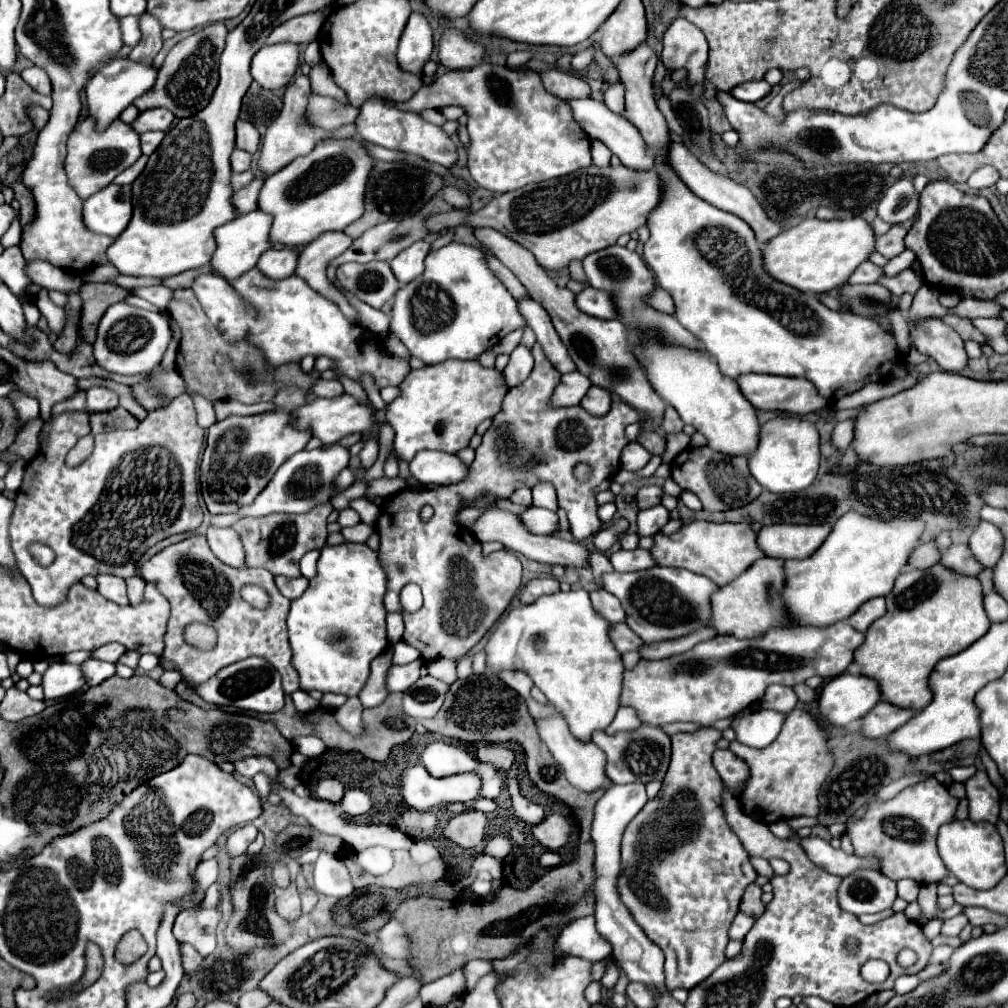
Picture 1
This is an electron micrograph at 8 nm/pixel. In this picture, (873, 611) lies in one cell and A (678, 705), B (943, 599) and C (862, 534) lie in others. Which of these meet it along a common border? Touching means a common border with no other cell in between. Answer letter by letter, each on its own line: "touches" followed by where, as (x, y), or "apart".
A: touches (854, 627)
B: touches (879, 617)
C: touches (863, 603)

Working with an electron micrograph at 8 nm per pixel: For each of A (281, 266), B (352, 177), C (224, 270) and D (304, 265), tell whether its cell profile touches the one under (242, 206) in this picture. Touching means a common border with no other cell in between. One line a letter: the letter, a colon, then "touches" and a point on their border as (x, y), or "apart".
A: apart
B: touches (259, 192)
C: touches (248, 211)
D: apart

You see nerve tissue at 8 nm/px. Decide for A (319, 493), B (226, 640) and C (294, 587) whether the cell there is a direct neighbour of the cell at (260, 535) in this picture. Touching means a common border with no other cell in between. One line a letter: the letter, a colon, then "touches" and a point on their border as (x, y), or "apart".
A: touches (279, 512)
B: touches (261, 567)
C: touches (287, 577)

